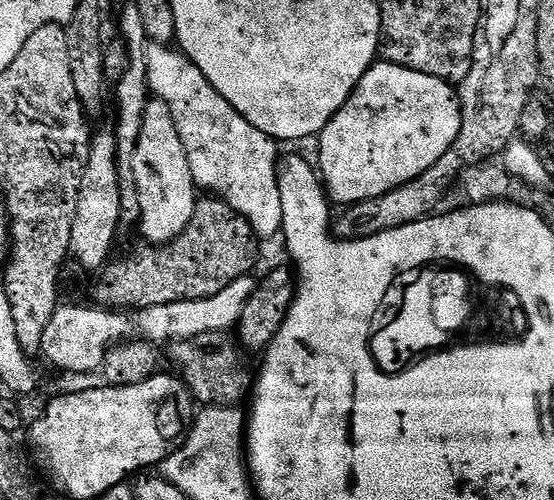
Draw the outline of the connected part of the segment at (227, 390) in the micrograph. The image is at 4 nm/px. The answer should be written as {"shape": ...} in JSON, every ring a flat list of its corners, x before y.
{"shape":[[212,332,204,336,192,336,183,342,173,343,169,350,170,362,175,366,173,369,176,371,177,377,181,378,182,383,186,385,186,389,190,391,191,399,195,403,201,404,203,407,237,407,238,401,245,394,247,397,252,374,246,371,246,366,242,363,241,356,243,357,243,355,240,353,239,343,229,333]]}

